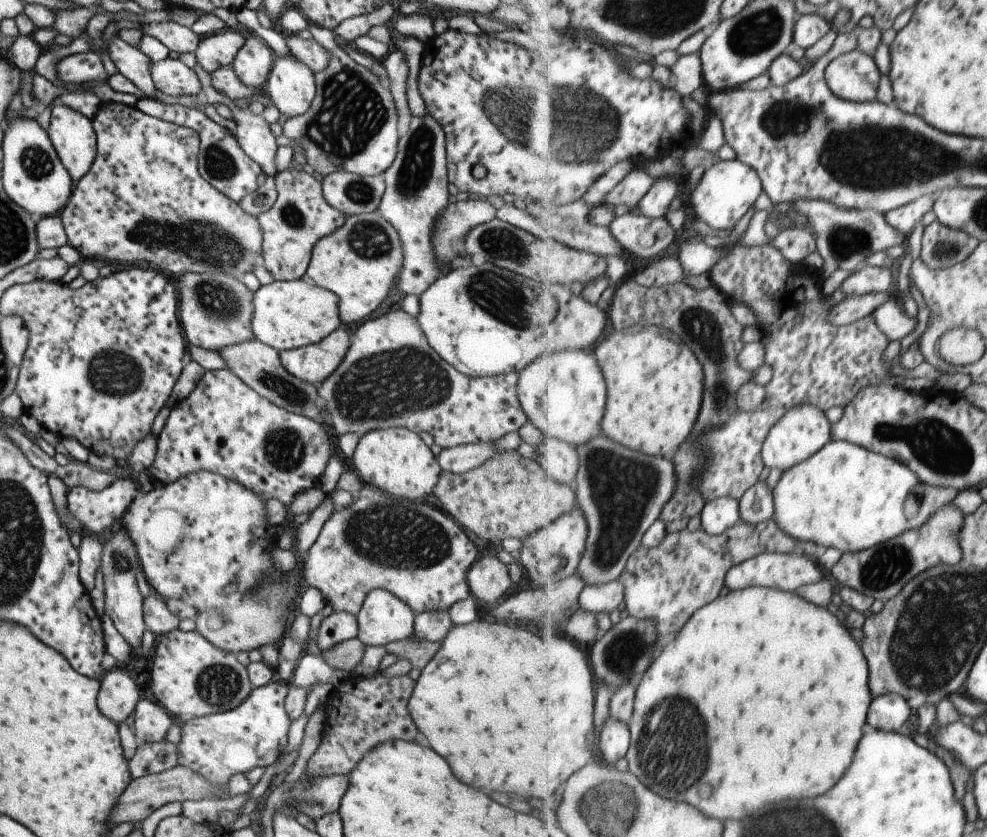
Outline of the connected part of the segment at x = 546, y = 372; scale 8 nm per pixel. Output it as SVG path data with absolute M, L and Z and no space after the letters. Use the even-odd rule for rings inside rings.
M563 351L541 355L517 372L516 397L521 410L543 437L555 437L580 447L601 436L601 420L607 404L607 384L593 352Z

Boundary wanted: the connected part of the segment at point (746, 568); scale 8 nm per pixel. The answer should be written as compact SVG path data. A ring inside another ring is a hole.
M761 553L740 565L734 566L726 576L726 586L730 590L752 587L773 587L786 591L796 591L803 585L818 583L823 579L821 567L803 555L791 553Z

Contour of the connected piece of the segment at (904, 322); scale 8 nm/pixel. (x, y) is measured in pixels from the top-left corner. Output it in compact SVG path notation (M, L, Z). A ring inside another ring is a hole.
M888 300L874 312L873 316L891 341L903 340L917 326L917 317L906 314L900 302Z

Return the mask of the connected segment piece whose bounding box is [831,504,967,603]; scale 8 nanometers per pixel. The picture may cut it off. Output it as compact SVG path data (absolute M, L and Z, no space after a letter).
M950 504L939 509L925 525L908 530L881 545L858 553L844 553L833 566L832 576L841 586L851 587L884 603L895 598L911 580L937 565L956 565L962 561L960 534L966 516L961 508Z

